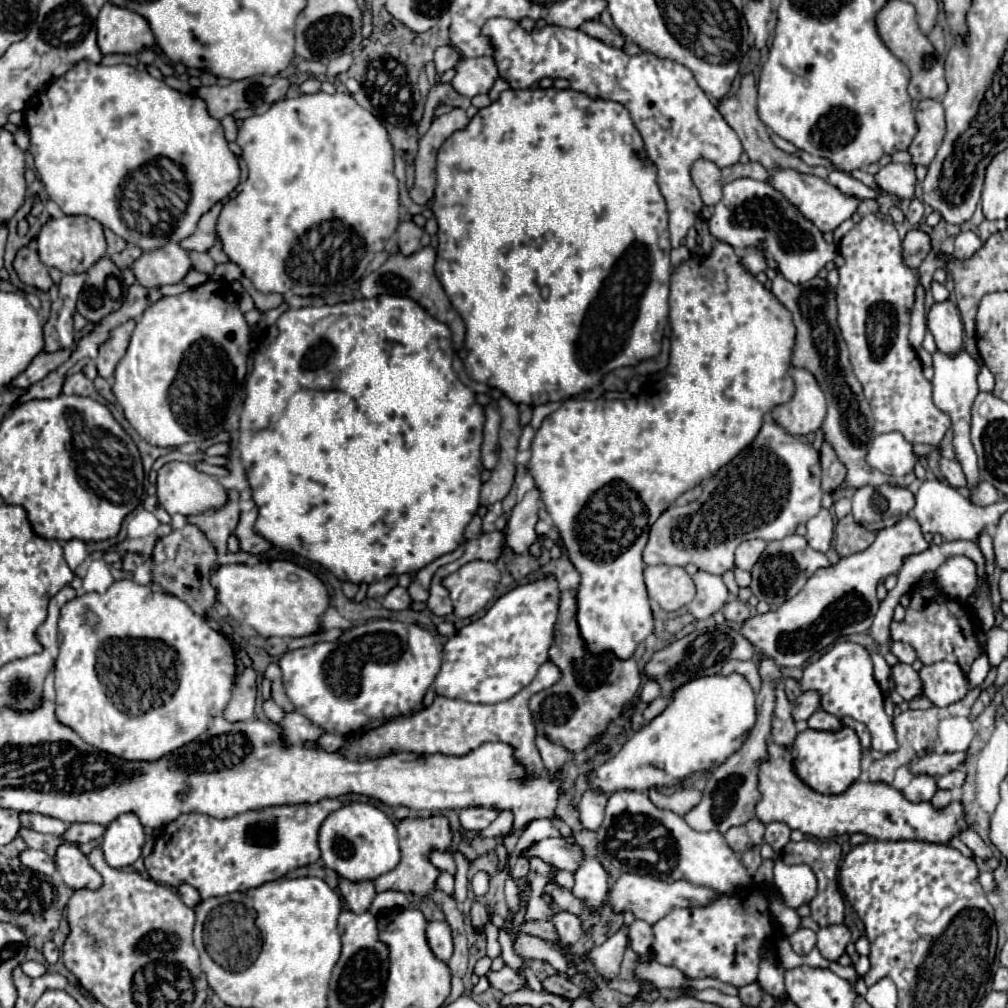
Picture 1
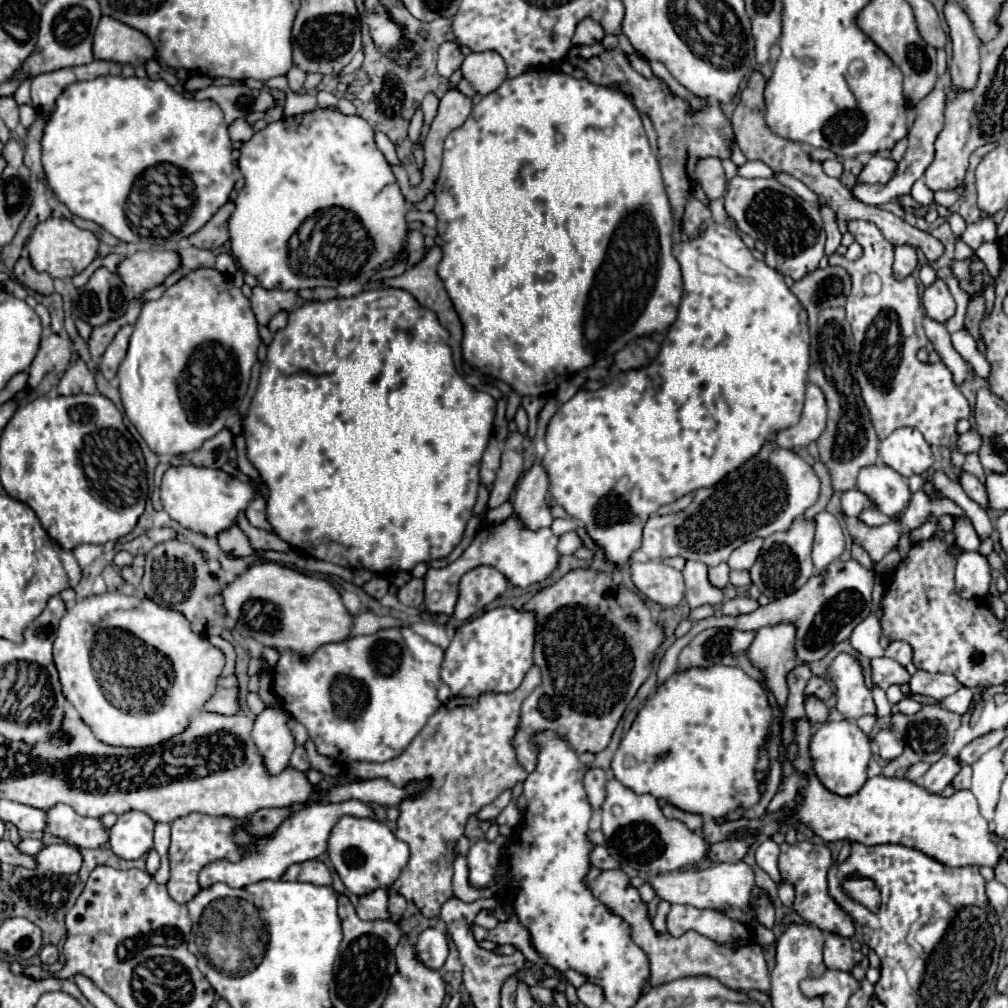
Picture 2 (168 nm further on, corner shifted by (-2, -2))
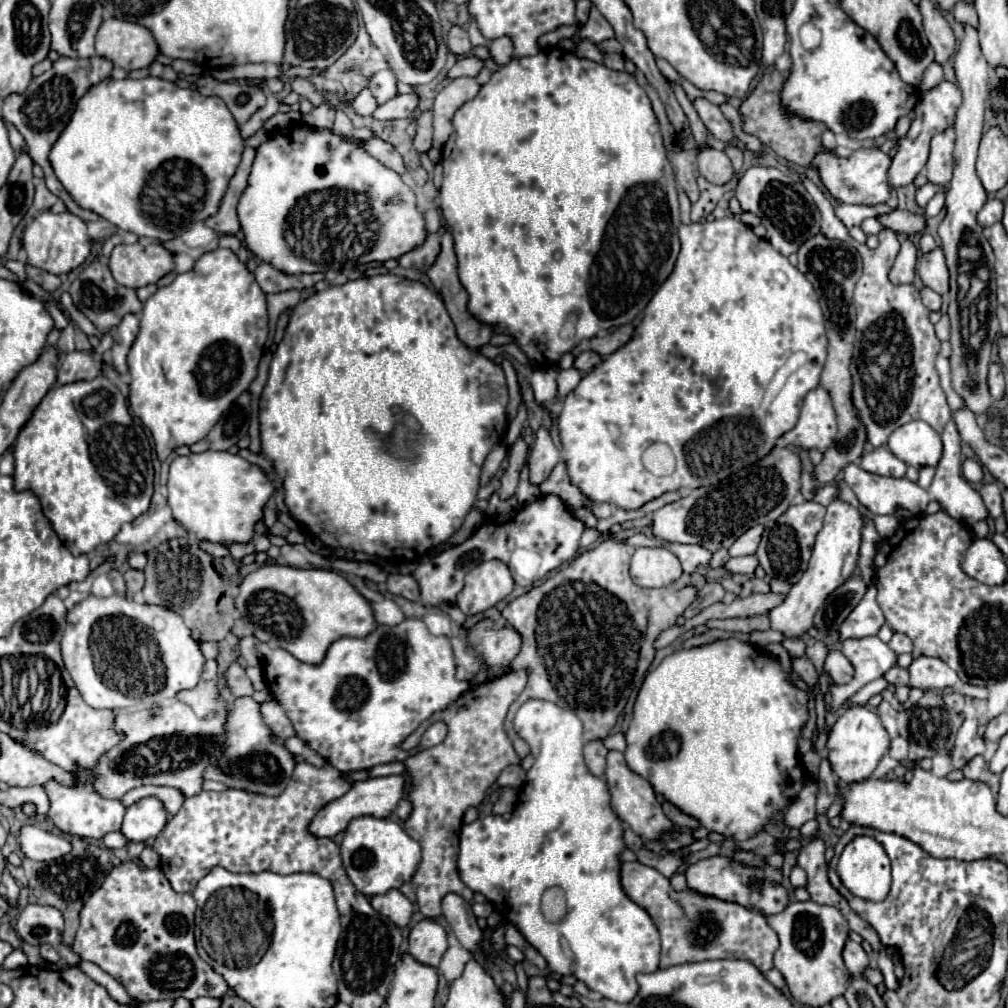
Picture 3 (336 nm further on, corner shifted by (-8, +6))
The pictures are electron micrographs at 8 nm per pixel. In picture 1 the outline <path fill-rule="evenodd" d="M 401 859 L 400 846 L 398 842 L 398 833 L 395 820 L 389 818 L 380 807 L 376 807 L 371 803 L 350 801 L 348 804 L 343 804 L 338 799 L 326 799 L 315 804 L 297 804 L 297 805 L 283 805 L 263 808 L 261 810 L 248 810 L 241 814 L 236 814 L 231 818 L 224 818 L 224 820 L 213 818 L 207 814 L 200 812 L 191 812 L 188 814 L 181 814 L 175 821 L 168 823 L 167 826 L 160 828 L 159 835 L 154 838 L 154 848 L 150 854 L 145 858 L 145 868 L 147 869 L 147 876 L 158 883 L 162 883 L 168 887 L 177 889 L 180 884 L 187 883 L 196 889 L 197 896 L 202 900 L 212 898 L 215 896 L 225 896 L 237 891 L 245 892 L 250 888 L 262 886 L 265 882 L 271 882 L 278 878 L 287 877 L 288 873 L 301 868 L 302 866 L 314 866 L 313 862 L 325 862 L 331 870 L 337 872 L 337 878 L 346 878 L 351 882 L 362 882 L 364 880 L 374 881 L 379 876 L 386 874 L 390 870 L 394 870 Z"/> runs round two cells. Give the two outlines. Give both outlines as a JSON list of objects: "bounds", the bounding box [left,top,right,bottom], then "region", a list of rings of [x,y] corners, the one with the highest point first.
[{"bounds":[145,799,344,900],"region":[[[326,799],[315,804],[283,805],[248,810],[224,820],[213,818],[200,812],[181,814],[175,821],[160,828],[159,835],[154,838],[154,848],[145,858],[147,876],[158,883],[177,889],[180,884],[187,883],[196,889],[202,900],[215,896],[225,896],[237,891],[245,892],[250,888],[262,886],[278,878],[287,877],[288,873],[302,866],[314,866],[320,862],[318,832],[328,814],[344,806],[338,799]]]},{"bounds":[318,801,401,882],"region":[[[350,801],[328,814],[318,832],[320,862],[337,872],[337,878],[351,882],[374,881],[394,870],[401,859],[395,820],[371,803]]]}]

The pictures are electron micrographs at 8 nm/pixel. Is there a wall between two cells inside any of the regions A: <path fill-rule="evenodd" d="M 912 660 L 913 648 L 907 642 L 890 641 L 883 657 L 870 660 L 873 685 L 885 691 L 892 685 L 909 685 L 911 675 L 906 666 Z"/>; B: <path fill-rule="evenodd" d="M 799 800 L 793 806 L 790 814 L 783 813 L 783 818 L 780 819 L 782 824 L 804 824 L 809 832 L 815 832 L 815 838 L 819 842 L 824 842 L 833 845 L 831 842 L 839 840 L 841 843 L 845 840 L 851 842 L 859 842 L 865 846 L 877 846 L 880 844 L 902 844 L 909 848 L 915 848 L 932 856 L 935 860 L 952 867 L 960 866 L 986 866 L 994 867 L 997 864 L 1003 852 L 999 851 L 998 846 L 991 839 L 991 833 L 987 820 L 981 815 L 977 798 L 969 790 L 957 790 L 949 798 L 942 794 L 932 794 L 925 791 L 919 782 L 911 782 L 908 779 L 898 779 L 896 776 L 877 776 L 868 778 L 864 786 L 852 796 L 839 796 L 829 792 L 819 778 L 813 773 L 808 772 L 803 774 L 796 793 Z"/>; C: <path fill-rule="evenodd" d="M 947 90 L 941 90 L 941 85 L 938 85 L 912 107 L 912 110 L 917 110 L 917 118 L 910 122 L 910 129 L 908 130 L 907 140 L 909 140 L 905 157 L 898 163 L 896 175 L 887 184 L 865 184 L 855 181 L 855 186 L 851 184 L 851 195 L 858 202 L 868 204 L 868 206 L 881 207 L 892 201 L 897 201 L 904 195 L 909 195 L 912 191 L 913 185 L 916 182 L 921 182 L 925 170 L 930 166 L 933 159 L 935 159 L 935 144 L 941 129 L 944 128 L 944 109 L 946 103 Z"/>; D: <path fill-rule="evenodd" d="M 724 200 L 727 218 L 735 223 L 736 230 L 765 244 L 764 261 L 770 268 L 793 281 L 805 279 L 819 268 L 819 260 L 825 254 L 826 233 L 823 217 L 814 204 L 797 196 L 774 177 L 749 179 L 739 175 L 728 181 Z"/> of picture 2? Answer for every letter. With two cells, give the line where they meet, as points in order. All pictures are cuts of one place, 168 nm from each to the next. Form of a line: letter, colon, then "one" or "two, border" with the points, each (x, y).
A: two, border (883, 655), (895, 659), (905, 667)
B: one
C: one
D: one

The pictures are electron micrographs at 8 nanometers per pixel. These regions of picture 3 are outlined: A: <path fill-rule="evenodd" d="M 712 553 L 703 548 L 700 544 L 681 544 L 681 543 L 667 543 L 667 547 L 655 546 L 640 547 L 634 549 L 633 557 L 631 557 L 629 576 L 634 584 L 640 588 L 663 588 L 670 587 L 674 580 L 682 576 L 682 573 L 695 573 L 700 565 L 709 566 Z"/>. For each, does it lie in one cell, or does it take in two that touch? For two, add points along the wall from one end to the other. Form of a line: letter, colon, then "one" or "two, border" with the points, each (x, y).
A: two, border (666, 548), (679, 560), (683, 572)

